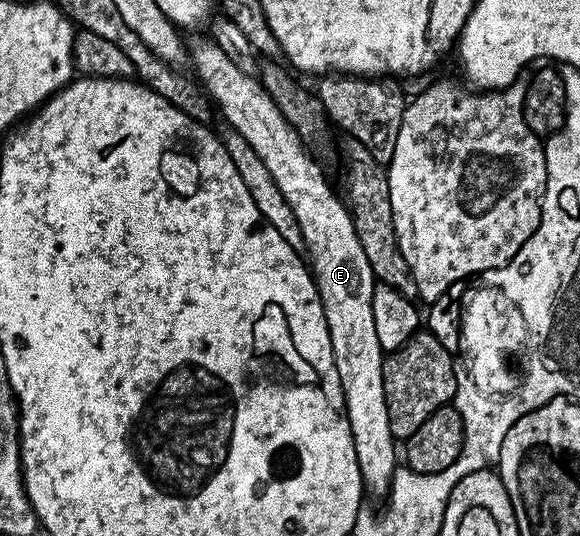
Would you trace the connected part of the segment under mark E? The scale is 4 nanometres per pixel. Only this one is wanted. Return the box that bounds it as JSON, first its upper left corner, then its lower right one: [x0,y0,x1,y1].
[190,37,398,496]

